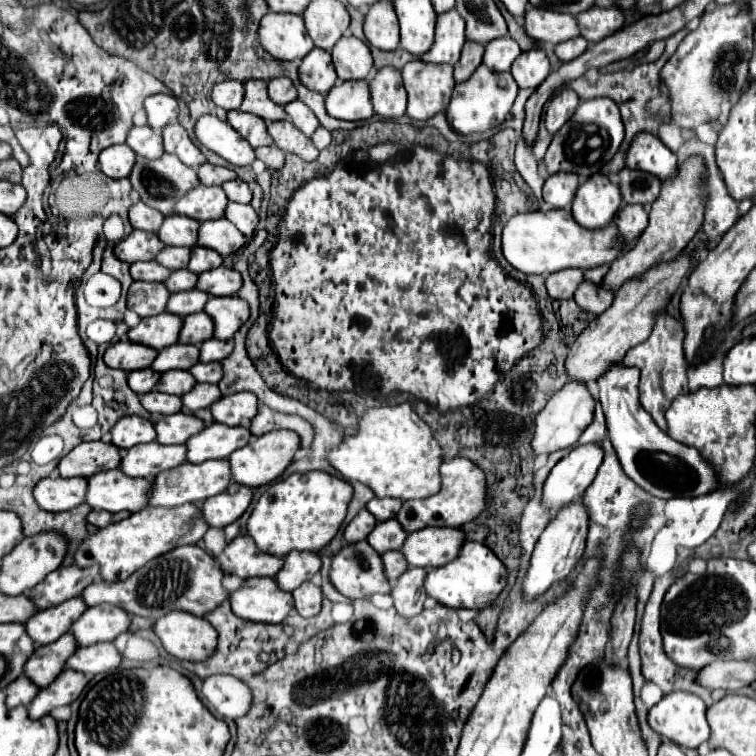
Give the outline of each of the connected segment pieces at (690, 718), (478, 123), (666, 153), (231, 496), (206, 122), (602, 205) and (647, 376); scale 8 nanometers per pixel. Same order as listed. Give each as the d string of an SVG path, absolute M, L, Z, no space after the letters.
M671 692L649 708L649 726L681 748L697 748L709 738L705 702L691 692Z
M481 64L467 82L455 84L453 98L447 108L447 120L459 134L483 134L505 122L515 98L517 82L513 80L513 76L509 72L493 72Z
M651 134L635 136L625 164L633 170L655 174L659 180L669 180L679 170L677 156L657 136Z
M231 482L229 488L213 498L207 498L201 506L201 514L211 528L225 528L227 524L235 522L251 504L253 490Z
M203 114L195 122L195 136L205 148L213 150L229 164L247 166L255 160L255 152L249 142L243 140L239 132L231 128L231 124L221 122L215 114Z
M595 174L595 178L587 178L577 188L573 200L573 218L579 226L587 230L605 228L613 222L619 206L619 186L611 184L607 176Z
M661 310L655 314L655 324L653 324L651 336L643 344L631 348L621 362L623 366L635 366L641 370L641 382L639 382L641 406L653 416L657 426L663 430L665 430L665 410L671 406L673 398L689 392L683 340L685 340L683 322L673 318L671 314L667 314L667 310Z

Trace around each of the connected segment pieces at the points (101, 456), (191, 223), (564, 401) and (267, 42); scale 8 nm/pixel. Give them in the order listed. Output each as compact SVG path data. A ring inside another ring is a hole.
M87 442L75 446L69 454L65 454L57 466L63 478L87 478L89 474L97 474L103 470L117 468L121 462L119 450L113 444L105 442Z
M171 214L165 218L161 228L157 230L157 236L167 246L195 246L197 228L199 228L197 220Z
M567 382L559 392L555 392L549 398L547 406L535 416L535 434L531 440L533 454L553 454L557 450L573 446L583 434L583 430L591 424L593 410L595 410L595 400L589 394L587 386L579 382Z
M265 14L259 26L259 40L263 48L279 60L301 60L315 48L303 18L297 14Z

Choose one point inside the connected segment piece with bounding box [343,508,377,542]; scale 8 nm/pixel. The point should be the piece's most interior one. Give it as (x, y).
(362, 524)

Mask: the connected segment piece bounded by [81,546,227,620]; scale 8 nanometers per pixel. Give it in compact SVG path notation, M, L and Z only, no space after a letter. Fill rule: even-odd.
M179 546L147 562L147 566L139 568L125 582L93 582L83 590L81 598L87 606L113 604L127 610L129 614L145 616L151 620L157 620L171 610L205 616L227 598L227 592L221 588L221 578L223 572L215 568L215 560L205 550L201 550L199 546Z

